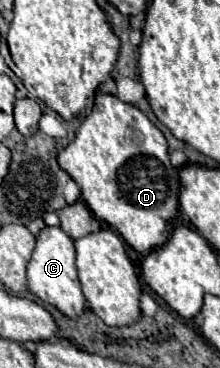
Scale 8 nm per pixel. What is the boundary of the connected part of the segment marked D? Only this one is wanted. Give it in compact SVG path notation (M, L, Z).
M99 92L95 98L93 112L77 130L75 140L57 154L57 162L77 182L77 186L81 188L83 202L89 206L95 218L107 222L133 250L147 254L153 248L165 244L173 230L173 220L179 208L179 172L169 162L163 132L139 108L121 102L117 96Z

